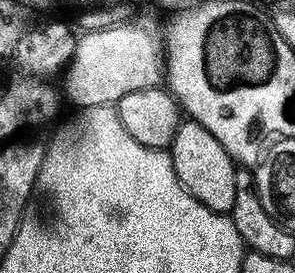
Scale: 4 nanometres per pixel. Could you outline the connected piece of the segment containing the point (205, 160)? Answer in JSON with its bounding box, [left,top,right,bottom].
[170,121,237,212]

